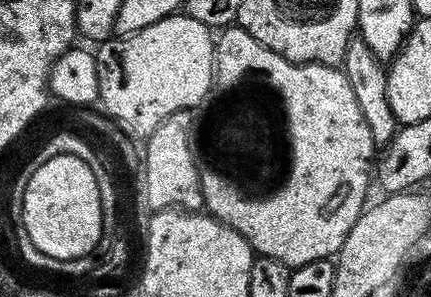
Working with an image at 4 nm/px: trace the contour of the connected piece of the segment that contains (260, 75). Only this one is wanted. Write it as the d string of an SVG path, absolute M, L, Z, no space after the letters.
M227 26L217 33L214 41L214 74L219 85L222 83L224 87L231 88L230 92L218 92L218 90L209 92L206 95L206 99L200 105L202 117L199 120L197 117L196 120L196 159L199 163L198 177L200 178L200 186L202 187L202 202L205 211L213 216L215 220L219 220L222 224L227 224L232 230L236 230L244 239L252 241L252 247L257 255L276 258L278 261L284 262L291 270L304 266L308 262L337 257L339 250L344 246L344 238L348 238L348 230L352 230L352 226L356 226L356 222L361 218L364 209L367 207L368 199L366 200L366 191L370 188L370 180L372 184L372 165L376 160L376 152L374 156L376 145L372 138L372 130L368 130L368 122L364 122L364 114L356 102L356 97L352 94L352 86L348 82L345 72L342 71L341 67L329 64L294 64L288 58L284 58L280 54L268 50L268 46L256 42L256 38L252 38L252 34L248 34L244 29L237 26Z

